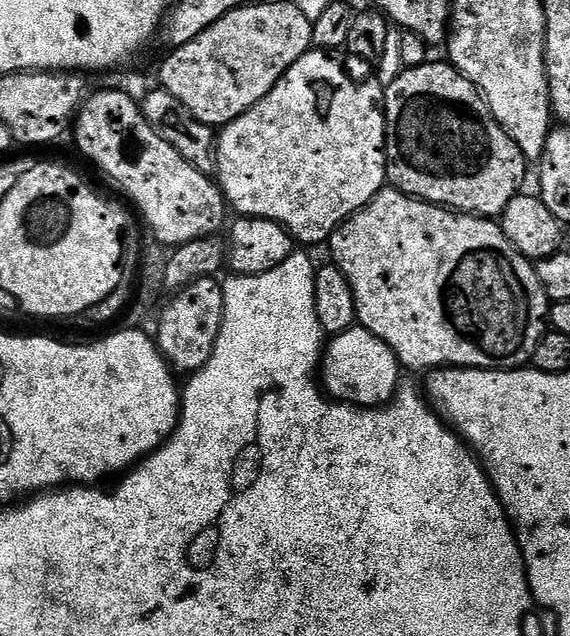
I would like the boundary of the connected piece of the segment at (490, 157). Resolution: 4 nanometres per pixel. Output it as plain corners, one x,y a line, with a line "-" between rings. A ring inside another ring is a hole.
443,60
404,69
386,86
382,93
382,108
386,123
388,181
391,188
399,189
408,197
417,197
432,205
442,205
458,213
489,219
499,218
506,203
521,192
524,172
530,169
518,143
492,117
484,97
463,77
456,66

